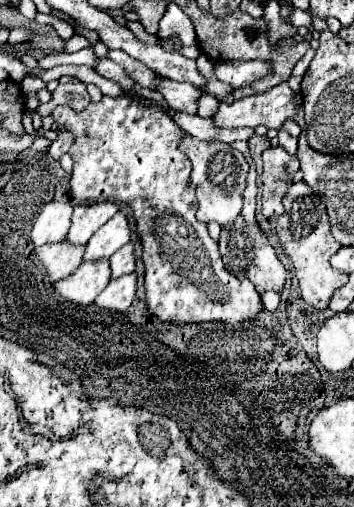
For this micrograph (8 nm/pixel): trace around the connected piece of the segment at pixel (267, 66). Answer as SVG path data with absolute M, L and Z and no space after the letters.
M254 60L254 62L220 62L214 66L216 78L232 84L232 88L252 86L256 80L272 74L272 64Z

